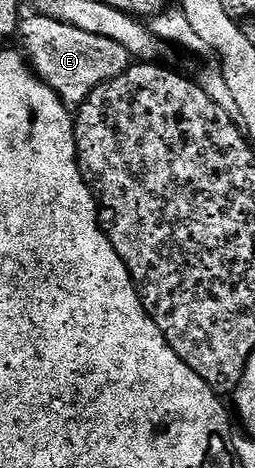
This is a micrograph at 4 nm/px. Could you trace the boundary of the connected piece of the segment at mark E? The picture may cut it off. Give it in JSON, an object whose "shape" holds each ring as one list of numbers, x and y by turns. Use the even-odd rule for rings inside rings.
{"shape":[[34,17,22,19,18,32,18,37,23,38,22,49,35,75,53,88,68,108,78,108,98,86,121,76,132,65,131,54,125,52,117,40,105,40,105,36,81,32,81,28,73,28,52,18]]}

